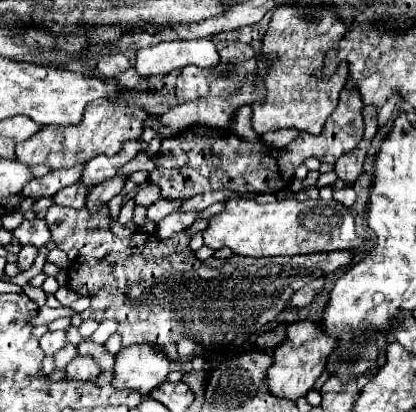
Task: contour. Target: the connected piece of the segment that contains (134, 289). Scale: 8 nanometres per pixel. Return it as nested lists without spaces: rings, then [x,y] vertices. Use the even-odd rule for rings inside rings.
[[[53,204],[47,210],[45,220],[57,248],[75,248],[79,252],[67,268],[67,286],[73,292],[91,298],[91,306],[81,312],[81,318],[93,318],[97,322],[117,318],[123,346],[155,342],[165,346],[173,360],[187,360],[191,356],[191,342],[233,348],[235,344],[241,346],[247,340],[253,340],[269,328],[275,316],[287,308],[291,296],[311,278],[331,274],[353,260],[351,252],[249,260],[237,256],[219,260],[219,268],[211,268],[209,264],[201,264],[189,248],[191,236],[187,230],[181,230],[167,240],[141,234],[127,238],[115,236],[109,228],[111,216],[107,204],[101,204],[97,212]]]

